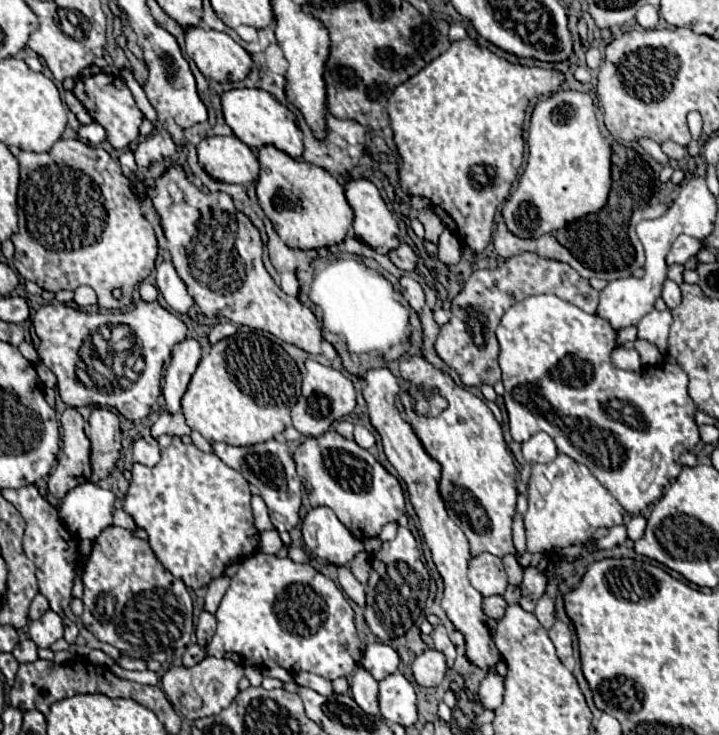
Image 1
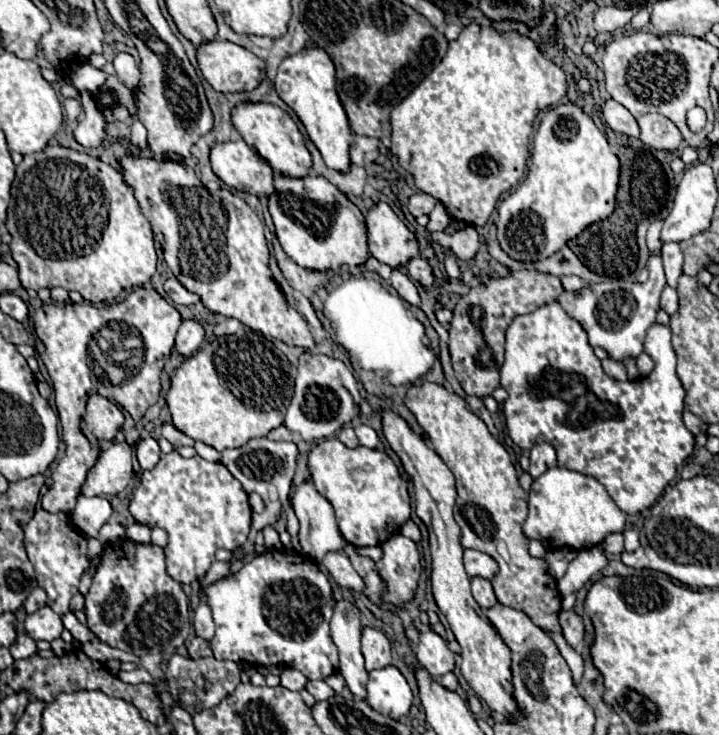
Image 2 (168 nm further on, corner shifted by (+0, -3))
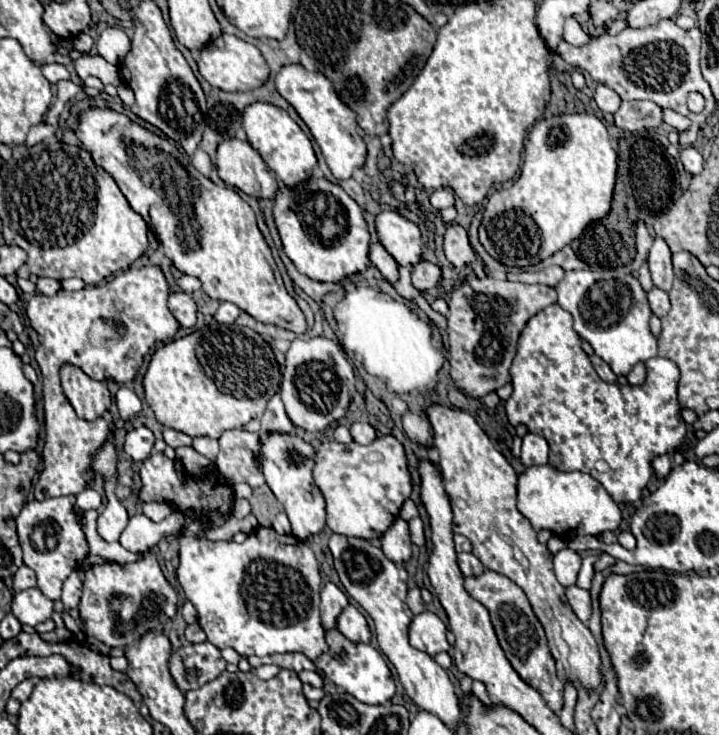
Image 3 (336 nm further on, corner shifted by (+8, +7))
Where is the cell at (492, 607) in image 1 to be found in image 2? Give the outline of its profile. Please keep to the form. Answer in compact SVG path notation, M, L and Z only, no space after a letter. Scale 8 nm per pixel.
M480 576L472 578L472 594L474 594L474 600L480 604L482 610L488 610L490 606L496 604L496 596L494 596L492 584L486 578L480 578Z

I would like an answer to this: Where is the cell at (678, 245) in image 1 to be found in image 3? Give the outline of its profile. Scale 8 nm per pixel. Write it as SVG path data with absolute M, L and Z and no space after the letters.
M654 236L654 244L650 248L650 256L648 256L648 266L652 272L652 282L654 286L660 286L662 290L670 290L672 288L672 252L666 244L664 238Z

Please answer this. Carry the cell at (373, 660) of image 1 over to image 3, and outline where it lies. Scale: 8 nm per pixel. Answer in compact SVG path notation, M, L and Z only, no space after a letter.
M350 604L342 610L340 618L338 618L338 630L350 640L350 642L364 642L364 644L370 644L372 640L372 634L370 634L370 628L368 628L368 622L366 618Z

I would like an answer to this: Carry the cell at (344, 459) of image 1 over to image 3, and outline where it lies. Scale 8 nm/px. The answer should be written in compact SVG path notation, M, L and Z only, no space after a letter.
M378 436L368 446L362 446L358 442L340 444L336 440L322 442L320 448L316 450L312 474L314 474L316 486L320 488L320 492L326 498L326 516L328 516L326 522L328 522L330 530L336 534L344 534L344 536L380 538L380 534L384 534L384 530L388 530L388 526L398 518L404 500L412 492L404 448L394 436Z

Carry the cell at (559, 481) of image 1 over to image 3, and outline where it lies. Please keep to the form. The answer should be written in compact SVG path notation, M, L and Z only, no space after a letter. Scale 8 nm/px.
M550 464L526 468L518 476L518 510L530 520L536 532L550 530L566 540L586 535L598 536L606 530L616 532L622 520L618 504L596 478L584 472L562 472Z

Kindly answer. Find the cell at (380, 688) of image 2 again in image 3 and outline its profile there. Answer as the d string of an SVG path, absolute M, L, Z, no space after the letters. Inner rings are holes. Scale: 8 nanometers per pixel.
M338 630L326 632L326 638L328 638L330 650L314 662L326 674L326 678L332 680L336 686L342 686L344 690L348 690L348 694L352 694L354 698L358 698L364 704L390 702L390 698L396 694L396 684L394 684L392 672L390 672L384 656L370 644L348 642L348 638L344 638ZM340 654L342 654L342 660L340 660Z

